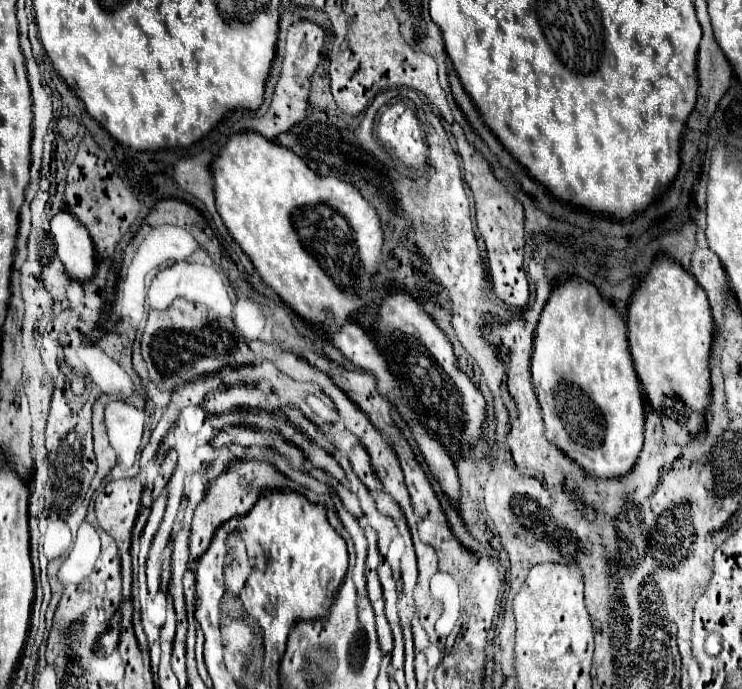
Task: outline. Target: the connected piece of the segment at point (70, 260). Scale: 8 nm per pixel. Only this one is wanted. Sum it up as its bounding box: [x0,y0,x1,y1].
[52,211,96,283]

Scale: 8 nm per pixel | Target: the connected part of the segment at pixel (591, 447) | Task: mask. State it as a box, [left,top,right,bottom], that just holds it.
[532,279,644,479]

